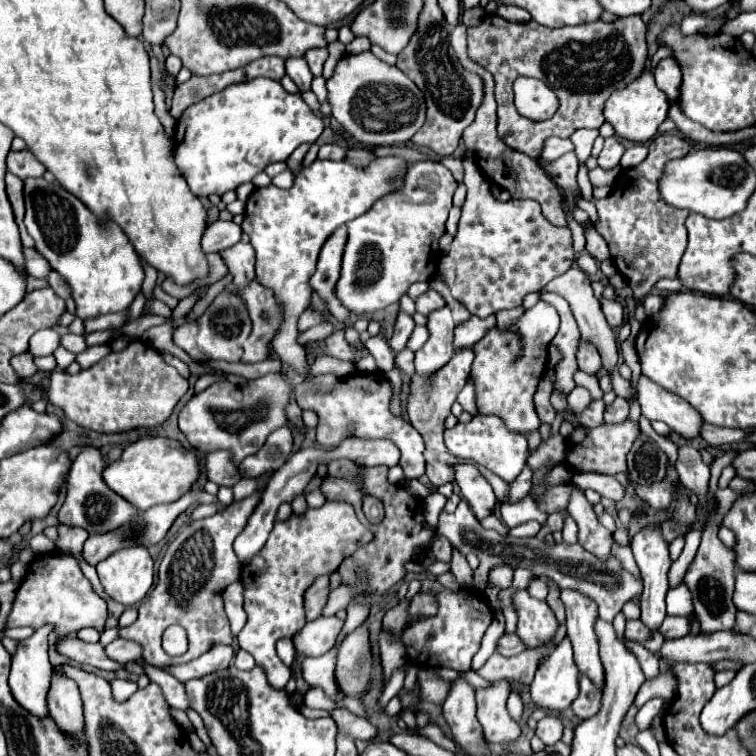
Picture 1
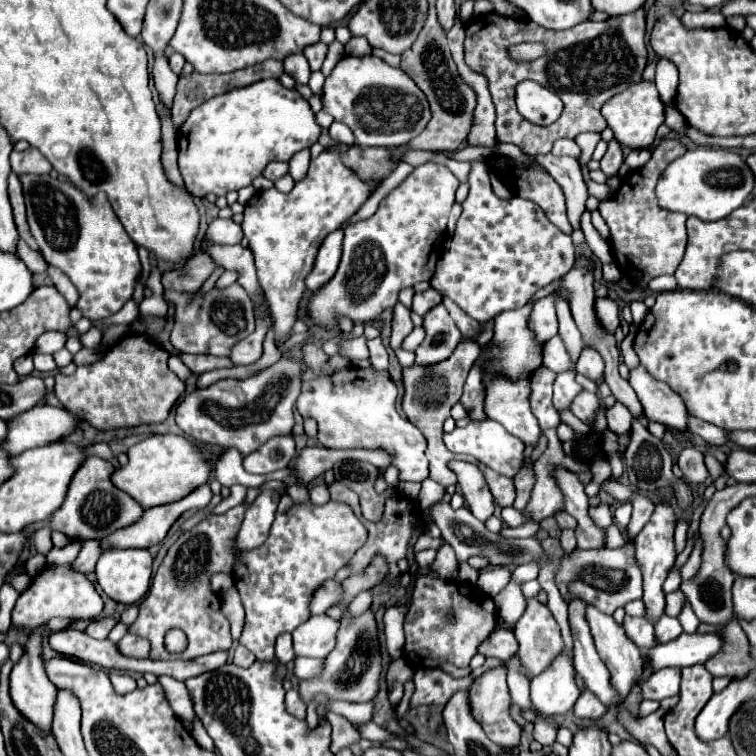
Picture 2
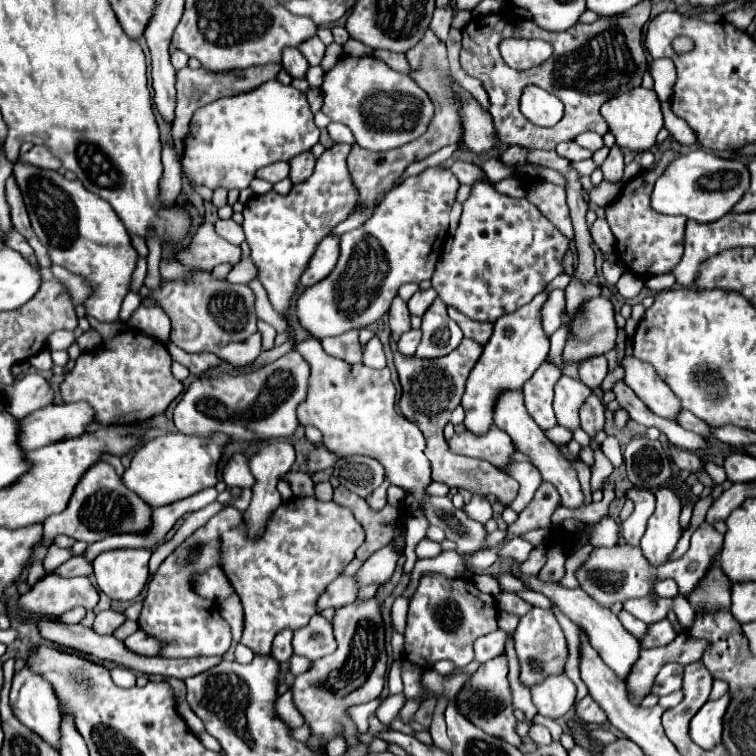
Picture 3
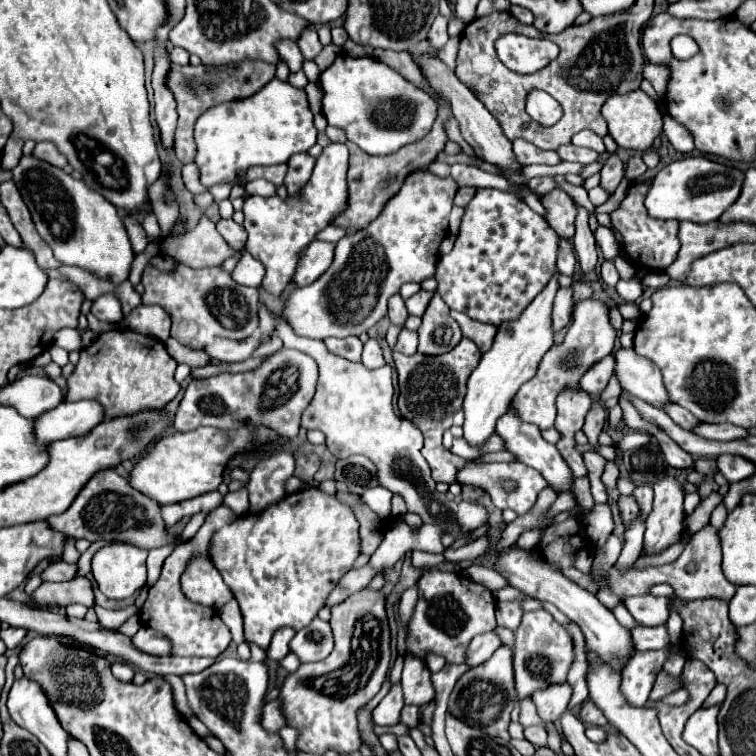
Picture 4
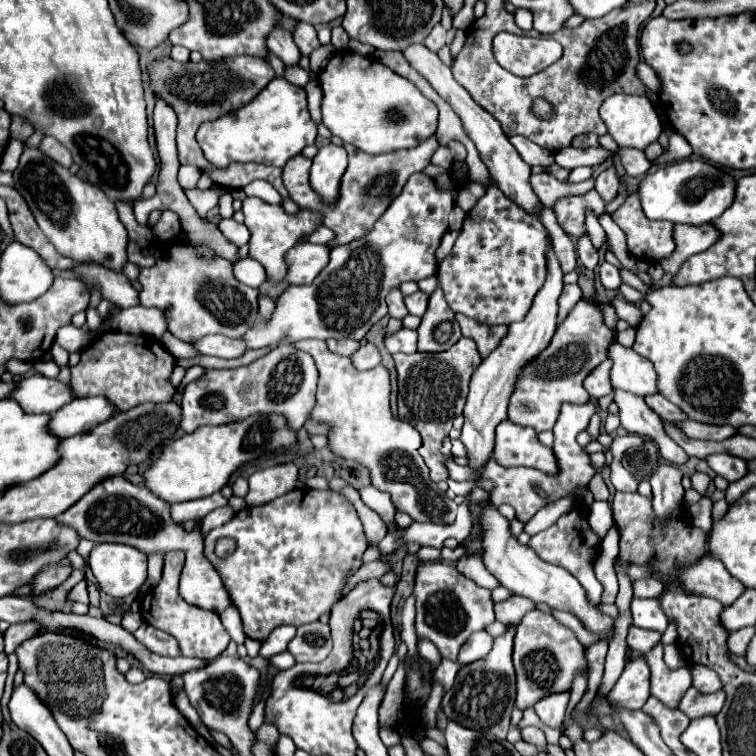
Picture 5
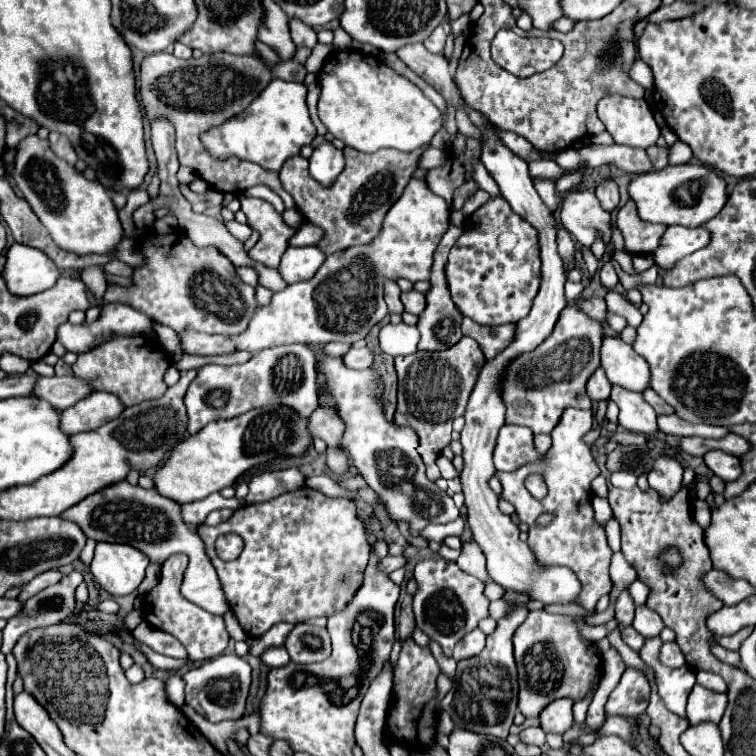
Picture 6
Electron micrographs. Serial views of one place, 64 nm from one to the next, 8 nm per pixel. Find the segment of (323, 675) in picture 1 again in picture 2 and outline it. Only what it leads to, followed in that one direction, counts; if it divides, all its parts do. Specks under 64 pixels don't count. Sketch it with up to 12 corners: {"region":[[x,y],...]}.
{"region":[[294,658],[294,674],[312,678],[320,674],[322,660]]}

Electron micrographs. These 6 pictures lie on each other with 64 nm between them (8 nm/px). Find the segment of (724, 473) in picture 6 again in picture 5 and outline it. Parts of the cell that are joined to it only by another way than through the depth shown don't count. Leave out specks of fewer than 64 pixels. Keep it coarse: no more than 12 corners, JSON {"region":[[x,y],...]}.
{"region":[[724,452],[710,454],[708,466],[728,482],[746,474],[746,462]]}

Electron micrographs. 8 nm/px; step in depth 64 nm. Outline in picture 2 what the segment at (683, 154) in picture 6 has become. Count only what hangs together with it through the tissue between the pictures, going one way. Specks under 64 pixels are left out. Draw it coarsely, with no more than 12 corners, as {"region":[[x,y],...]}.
{"region":[[672,104],[664,106],[664,124],[686,136],[686,120]]}

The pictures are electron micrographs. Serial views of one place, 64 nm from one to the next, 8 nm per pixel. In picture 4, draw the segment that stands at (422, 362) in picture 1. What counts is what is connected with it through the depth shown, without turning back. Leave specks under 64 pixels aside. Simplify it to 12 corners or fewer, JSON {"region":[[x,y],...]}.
{"region":[[434,294],[418,328],[420,354],[444,354],[460,326]]}

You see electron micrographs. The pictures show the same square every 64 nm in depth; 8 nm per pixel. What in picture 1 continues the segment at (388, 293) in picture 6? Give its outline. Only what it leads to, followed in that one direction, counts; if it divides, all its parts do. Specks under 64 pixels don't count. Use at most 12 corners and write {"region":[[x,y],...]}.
{"region":[[398,312],[390,348],[400,352],[414,330],[414,320]]}

